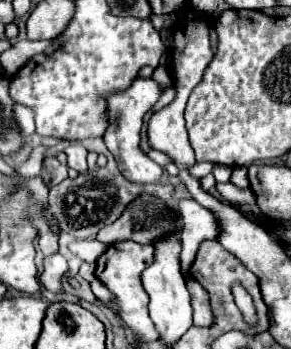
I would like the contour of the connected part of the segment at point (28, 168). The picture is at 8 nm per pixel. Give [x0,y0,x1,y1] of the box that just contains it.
[17,147,45,177]

